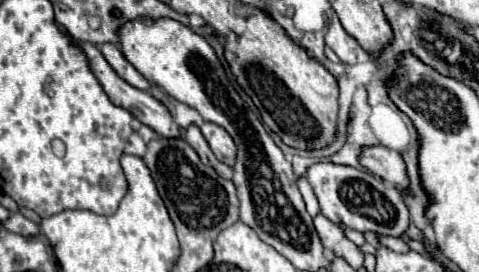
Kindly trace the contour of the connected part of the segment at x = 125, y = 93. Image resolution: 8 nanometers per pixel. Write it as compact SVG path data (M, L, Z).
M77 41L77 43L83 47L83 51L85 51L87 59L89 59L91 71L95 73L95 77L99 79L99 83L101 83L101 85L103 85L103 89L105 89L105 93L109 95L109 99L111 99L115 105L125 107L127 111L131 111L131 113L135 115L135 119L139 119L143 125L151 127L155 133L159 133L159 135L161 135L161 137L165 137L165 139L181 137L181 127L175 123L175 119L173 119L171 111L169 111L161 101L157 101L151 93L141 91L141 89L137 89L137 87L129 85L127 81L123 81L123 79L121 79L121 77L111 69L111 65L105 61L105 57L101 55L101 51L99 51L95 45L91 45L91 43L83 43L83 41Z

